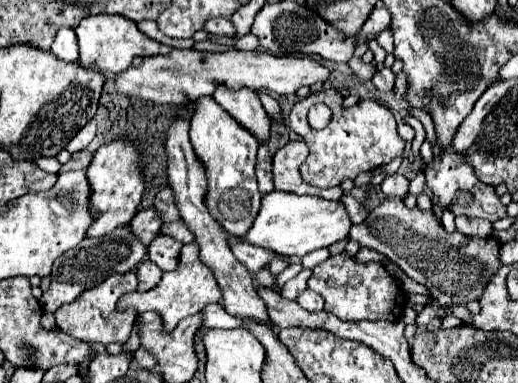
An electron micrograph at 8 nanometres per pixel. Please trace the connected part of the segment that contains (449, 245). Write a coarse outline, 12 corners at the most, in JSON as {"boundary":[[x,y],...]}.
{"boundary":[[400,197],[350,239],[426,285],[444,311],[478,301],[500,241],[448,233]]}

